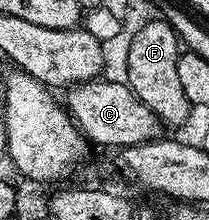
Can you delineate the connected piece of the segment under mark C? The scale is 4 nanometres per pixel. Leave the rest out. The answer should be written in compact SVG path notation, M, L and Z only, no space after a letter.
M103 79L82 81L67 90L66 108L69 117L80 126L85 137L93 146L113 145L119 151L147 141L157 140L161 122L157 121L148 108L134 95L127 84L110 83Z

